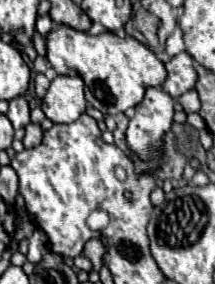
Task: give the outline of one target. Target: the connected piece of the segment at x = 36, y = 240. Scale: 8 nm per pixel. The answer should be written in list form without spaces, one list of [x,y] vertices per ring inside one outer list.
[[[34,230],[34,234],[32,234],[30,240],[28,240],[28,254],[26,254],[28,262],[38,264],[38,260],[40,260],[48,250],[50,250],[50,248],[48,248],[48,238],[46,238],[46,234]]]

